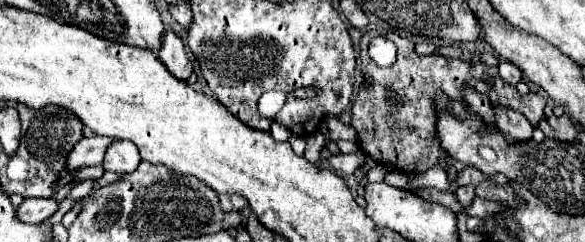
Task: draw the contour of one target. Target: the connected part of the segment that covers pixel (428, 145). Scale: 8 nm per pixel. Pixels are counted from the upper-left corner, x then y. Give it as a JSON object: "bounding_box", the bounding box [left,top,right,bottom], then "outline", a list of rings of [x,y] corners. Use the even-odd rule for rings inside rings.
{"bounding_box":[352,30,546,174],"outline":[[[368,30],[362,36],[360,42],[360,62],[362,62],[362,72],[368,74],[374,80],[372,90],[360,90],[360,94],[354,100],[352,106],[352,126],[358,132],[358,142],[360,148],[374,158],[378,164],[382,164],[386,170],[400,170],[406,174],[416,174],[416,172],[424,172],[428,168],[432,168],[436,164],[438,158],[444,156],[440,144],[434,138],[434,122],[436,122],[436,110],[434,110],[434,92],[440,88],[444,90],[450,98],[454,100],[462,100],[462,84],[468,82],[470,86],[474,86],[478,92],[486,94],[492,104],[502,104],[514,110],[520,110],[532,126],[538,124],[538,120],[544,118],[544,106],[546,100],[538,94],[518,94],[516,86],[506,84],[500,74],[498,68],[490,68],[482,62],[478,62],[476,66],[472,66],[470,62],[462,62],[462,60],[450,60],[450,58],[442,58],[442,56],[418,56],[414,52],[414,46],[410,40],[400,38],[396,34],[390,36],[390,40],[398,46],[406,46],[406,112],[402,112],[402,106],[390,106],[388,102],[388,90],[394,90],[398,96],[402,96],[402,56],[398,56],[396,64],[390,68],[380,68],[372,62],[372,58],[368,56],[368,44],[370,40],[378,36],[376,30]],[[490,74],[494,78],[494,84],[488,84],[482,76]]]}

